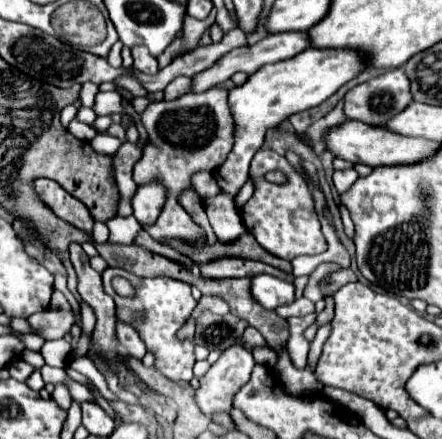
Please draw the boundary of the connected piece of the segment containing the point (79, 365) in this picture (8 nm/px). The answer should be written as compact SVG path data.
M73 357L71 363L69 363L69 367L73 367L73 369L79 371L79 373L83 373L83 375L101 391L101 395L103 395L105 399L115 399L115 395L109 391L107 383L105 383L105 379L103 379L103 375L97 371L97 367L93 365L93 361L91 361L89 357Z

